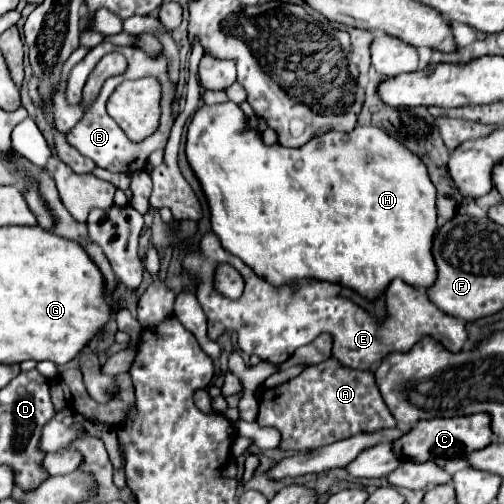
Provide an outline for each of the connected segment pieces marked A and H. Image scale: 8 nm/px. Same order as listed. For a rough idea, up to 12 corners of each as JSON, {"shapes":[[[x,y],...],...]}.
{"shapes":[[[334,358],[260,394],[306,452],[396,428],[372,372]],[[202,106],[224,250],[282,286],[428,288],[436,188],[374,126],[264,146]]]}

